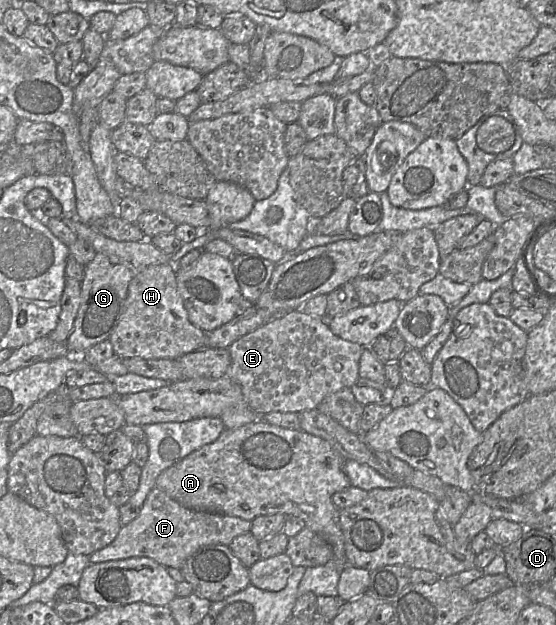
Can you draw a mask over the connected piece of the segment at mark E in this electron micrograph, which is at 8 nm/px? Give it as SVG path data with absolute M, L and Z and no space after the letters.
M301 309L277 317L233 342L227 349L231 356L229 374L241 387L248 407L258 415L269 412L303 412L316 410L330 394L351 388L359 380L359 361L363 346L332 333L323 317L309 315Z

